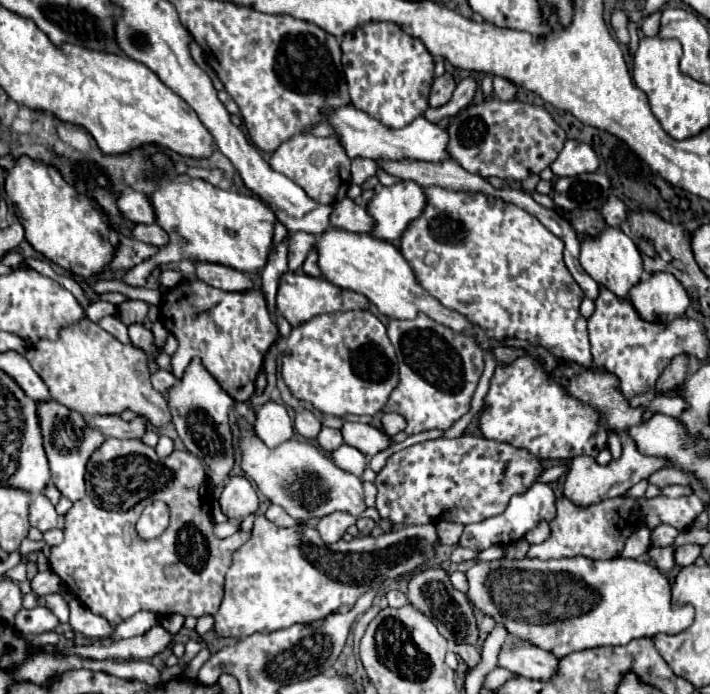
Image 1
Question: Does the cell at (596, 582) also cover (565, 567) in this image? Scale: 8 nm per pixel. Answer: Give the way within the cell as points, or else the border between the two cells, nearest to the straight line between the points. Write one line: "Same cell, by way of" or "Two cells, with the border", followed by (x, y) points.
Same cell, by way of (585, 573)

